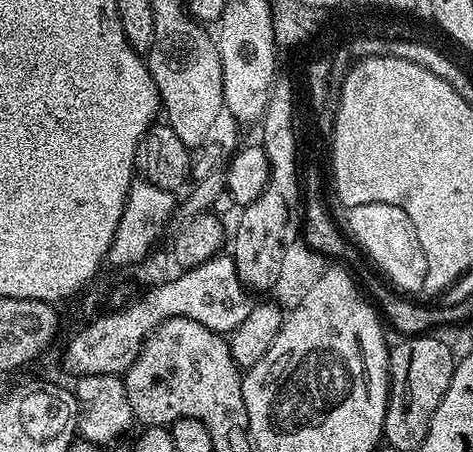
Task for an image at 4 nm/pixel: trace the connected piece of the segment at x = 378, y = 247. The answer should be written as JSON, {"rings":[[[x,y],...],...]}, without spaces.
{"rings":[[[380,197],[380,201],[339,201],[338,217],[346,229],[348,224],[347,232],[354,241],[356,236],[357,243],[372,256],[373,263],[397,290],[428,299],[428,269],[432,269],[432,265],[428,265],[428,249],[424,249],[424,241],[420,241],[420,229],[416,229],[412,213],[408,213],[400,201],[384,201],[384,197]]]}

